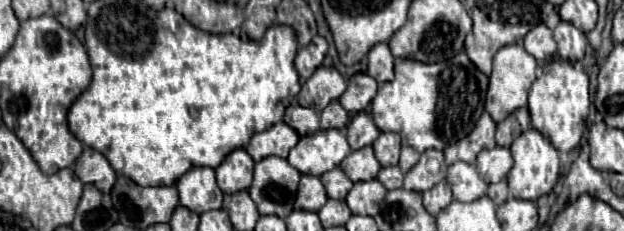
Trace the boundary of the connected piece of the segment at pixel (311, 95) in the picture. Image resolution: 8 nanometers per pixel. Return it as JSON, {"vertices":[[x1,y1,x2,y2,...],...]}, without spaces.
{"vertices":[[319,66,315,74,303,82,299,92,299,104,321,112,331,100,337,100,345,92,345,88,347,82,335,68]]}

